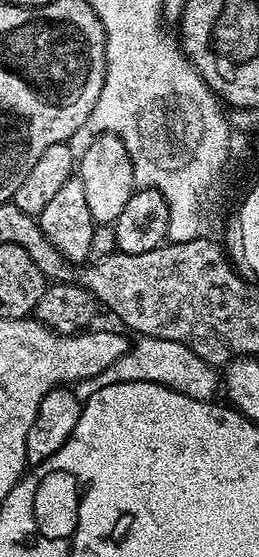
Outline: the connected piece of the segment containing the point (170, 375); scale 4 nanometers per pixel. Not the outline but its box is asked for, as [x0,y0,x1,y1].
[74,336,217,403]

